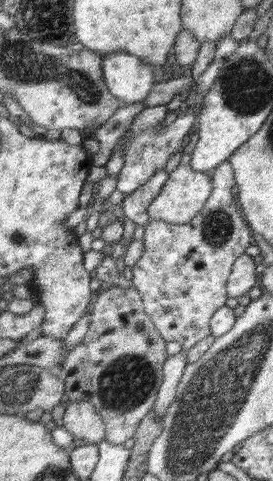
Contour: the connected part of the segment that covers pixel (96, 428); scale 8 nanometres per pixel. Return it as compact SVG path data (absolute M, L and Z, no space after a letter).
M90 401L68 404L64 426L75 435L78 443L99 444L108 437L108 424L97 406Z

